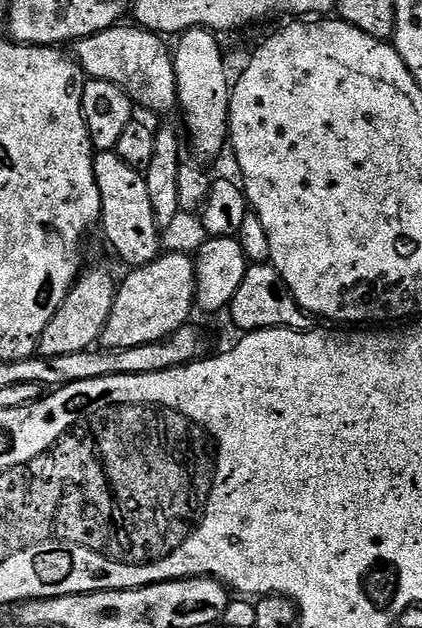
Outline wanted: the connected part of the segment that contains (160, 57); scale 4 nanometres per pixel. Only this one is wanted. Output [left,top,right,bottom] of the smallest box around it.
[76,25,178,111]

